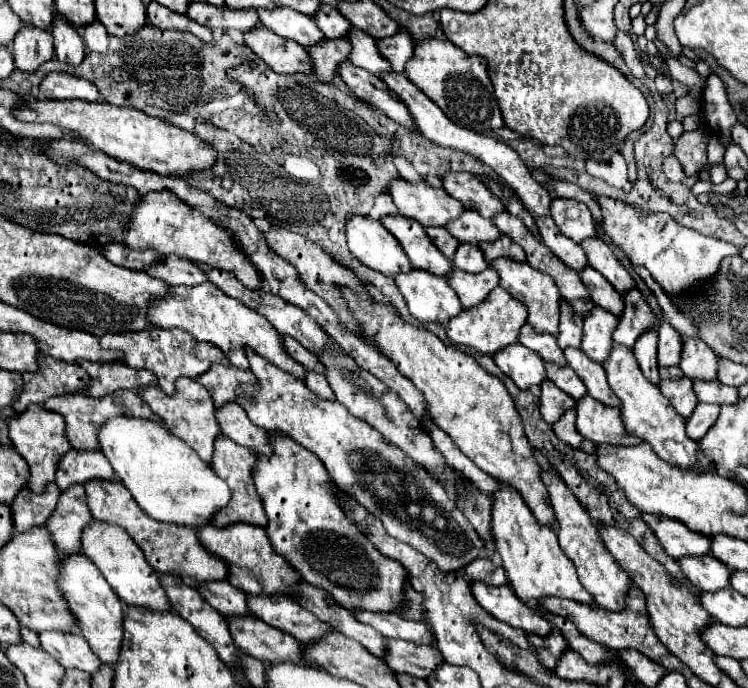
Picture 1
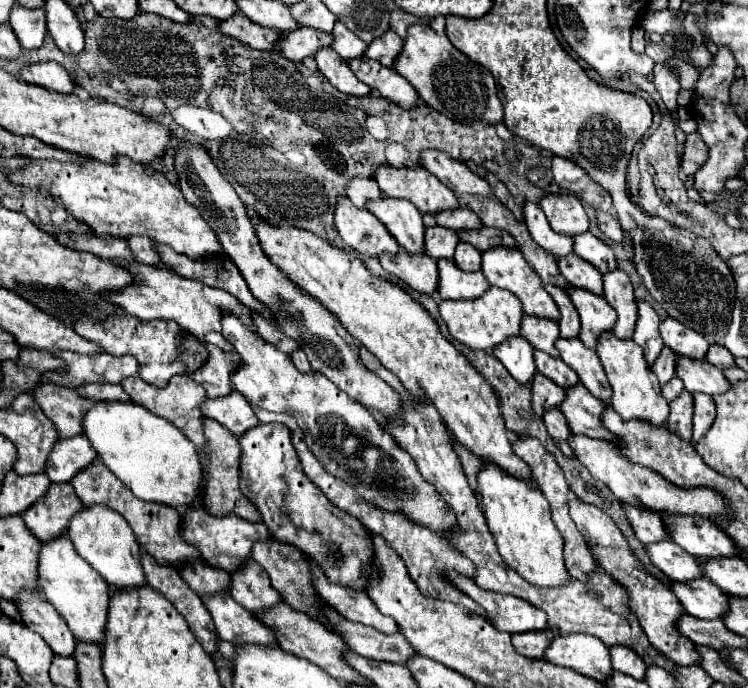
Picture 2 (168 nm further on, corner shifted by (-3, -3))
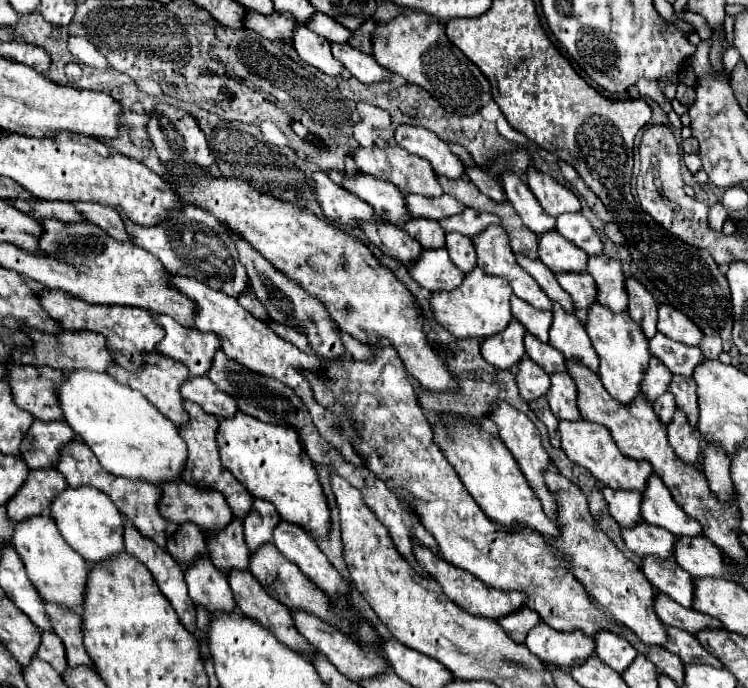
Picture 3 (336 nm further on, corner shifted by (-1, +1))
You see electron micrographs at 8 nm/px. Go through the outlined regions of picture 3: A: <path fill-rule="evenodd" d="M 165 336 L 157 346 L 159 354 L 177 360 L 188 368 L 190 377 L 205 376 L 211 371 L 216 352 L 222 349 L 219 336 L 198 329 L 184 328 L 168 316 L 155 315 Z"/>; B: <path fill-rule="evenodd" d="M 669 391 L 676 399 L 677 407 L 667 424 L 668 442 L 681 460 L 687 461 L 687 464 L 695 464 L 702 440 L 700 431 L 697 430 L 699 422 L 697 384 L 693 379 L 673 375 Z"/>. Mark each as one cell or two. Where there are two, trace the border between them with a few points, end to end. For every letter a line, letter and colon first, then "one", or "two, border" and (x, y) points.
A: one
B: two, border (677, 407), (684, 412), (688, 422), (696, 429)

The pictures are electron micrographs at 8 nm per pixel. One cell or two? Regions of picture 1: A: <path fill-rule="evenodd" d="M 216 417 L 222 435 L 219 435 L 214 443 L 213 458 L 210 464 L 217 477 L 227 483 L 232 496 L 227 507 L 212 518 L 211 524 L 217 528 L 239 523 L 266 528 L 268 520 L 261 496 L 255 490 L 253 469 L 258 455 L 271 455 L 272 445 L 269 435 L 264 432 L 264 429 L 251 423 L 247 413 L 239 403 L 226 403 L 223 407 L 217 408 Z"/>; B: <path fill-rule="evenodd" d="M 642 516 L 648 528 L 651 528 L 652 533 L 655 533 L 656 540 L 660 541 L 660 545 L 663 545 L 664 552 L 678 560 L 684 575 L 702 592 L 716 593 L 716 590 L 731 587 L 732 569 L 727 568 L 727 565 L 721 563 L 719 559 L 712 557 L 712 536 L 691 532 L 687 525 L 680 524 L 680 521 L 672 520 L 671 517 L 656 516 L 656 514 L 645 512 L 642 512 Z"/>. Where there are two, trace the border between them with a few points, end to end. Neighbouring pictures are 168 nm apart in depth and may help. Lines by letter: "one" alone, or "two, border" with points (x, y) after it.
A: two, border (222, 434), (240, 444), (258, 454)
B: two, border (710, 554), (681, 556), (678, 560)

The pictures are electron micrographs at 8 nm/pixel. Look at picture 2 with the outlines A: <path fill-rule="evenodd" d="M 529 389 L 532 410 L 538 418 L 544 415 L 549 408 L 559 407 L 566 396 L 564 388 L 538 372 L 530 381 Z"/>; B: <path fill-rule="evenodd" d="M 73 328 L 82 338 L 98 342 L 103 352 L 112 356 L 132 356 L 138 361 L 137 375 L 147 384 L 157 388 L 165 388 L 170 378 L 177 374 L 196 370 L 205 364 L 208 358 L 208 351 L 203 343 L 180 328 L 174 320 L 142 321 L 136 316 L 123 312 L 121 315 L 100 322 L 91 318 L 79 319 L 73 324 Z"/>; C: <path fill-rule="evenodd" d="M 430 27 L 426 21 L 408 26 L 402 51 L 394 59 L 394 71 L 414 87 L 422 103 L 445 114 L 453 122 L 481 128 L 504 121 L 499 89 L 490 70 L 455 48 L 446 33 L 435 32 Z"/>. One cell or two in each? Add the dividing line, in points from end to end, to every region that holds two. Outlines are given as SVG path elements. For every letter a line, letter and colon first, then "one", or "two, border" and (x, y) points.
A: one
B: one
C: one

